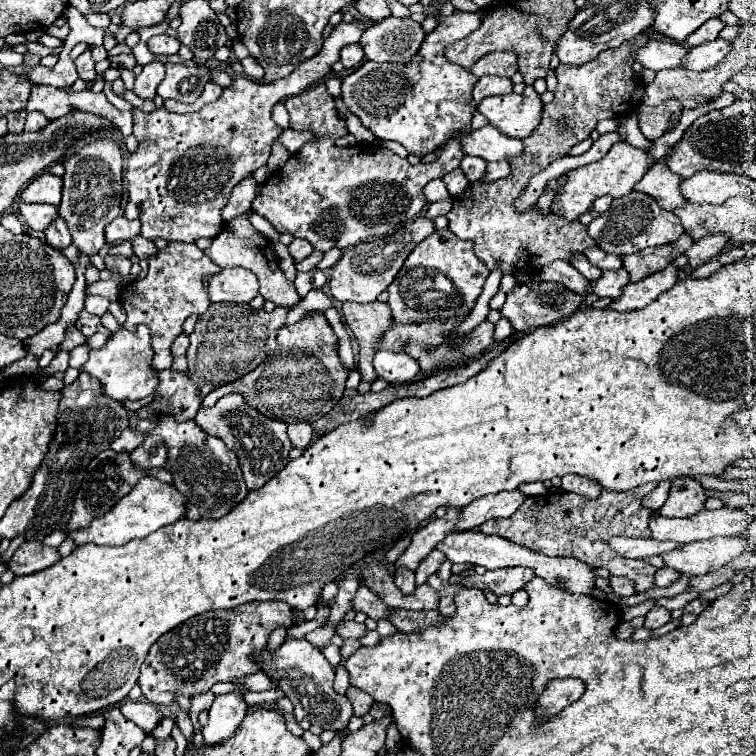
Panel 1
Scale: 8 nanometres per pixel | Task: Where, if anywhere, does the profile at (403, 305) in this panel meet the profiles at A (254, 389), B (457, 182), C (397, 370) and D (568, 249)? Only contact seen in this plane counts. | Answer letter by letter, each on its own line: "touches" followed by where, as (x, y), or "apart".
A: apart
B: apart
C: apart
D: touches (472, 247)

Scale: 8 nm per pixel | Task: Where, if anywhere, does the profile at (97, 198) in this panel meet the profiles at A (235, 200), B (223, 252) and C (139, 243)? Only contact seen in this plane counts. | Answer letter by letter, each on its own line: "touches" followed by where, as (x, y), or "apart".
A: apart
B: apart
C: apart

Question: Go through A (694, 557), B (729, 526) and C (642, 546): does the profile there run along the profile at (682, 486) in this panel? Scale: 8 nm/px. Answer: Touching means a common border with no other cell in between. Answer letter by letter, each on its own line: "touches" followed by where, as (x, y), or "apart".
A: apart
B: touches (681, 517)
C: apart

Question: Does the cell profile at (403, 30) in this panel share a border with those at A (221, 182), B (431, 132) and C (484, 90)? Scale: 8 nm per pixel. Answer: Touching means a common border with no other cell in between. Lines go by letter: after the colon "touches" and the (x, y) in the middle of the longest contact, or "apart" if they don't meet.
A: touches (365, 30)
B: touches (398, 62)
C: apart

